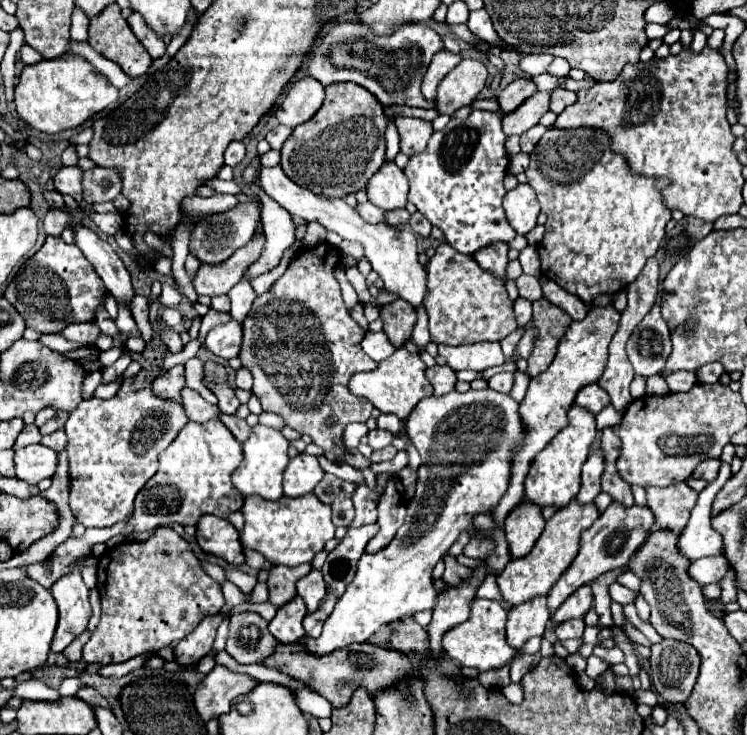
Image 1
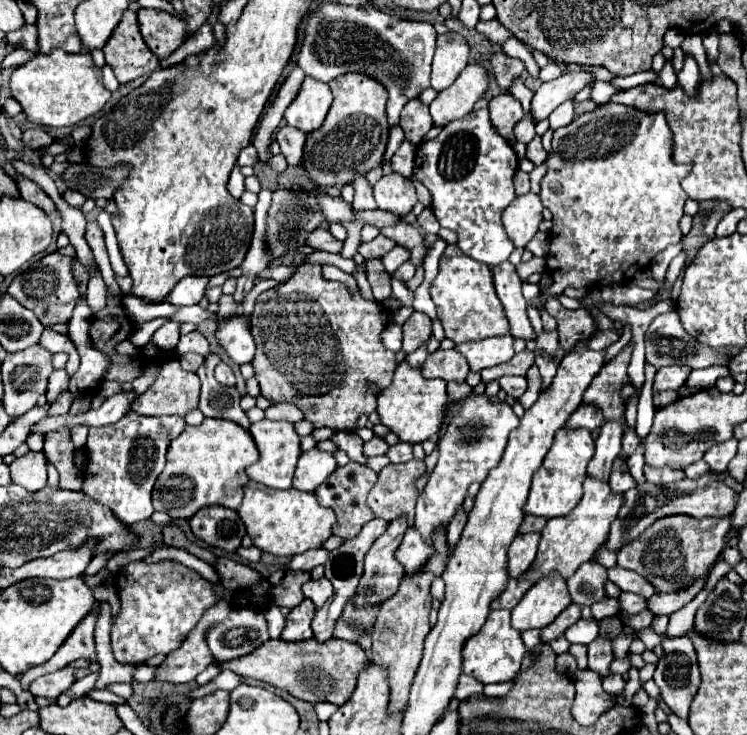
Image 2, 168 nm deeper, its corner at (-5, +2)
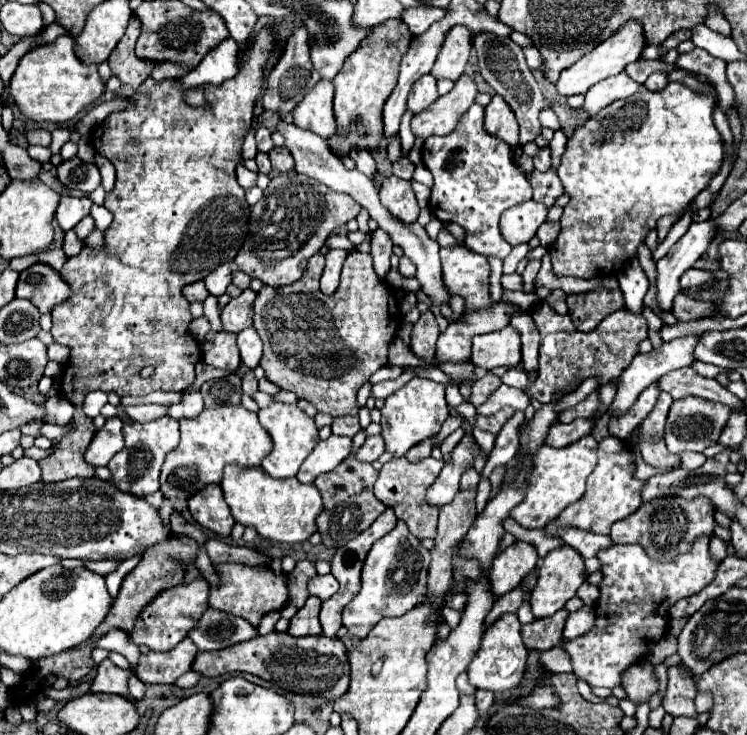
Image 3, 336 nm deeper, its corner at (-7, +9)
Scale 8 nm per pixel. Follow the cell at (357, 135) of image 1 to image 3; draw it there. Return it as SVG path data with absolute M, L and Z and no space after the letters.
M388 19L372 29L372 33L360 43L360 47L344 61L334 83L334 115L338 121L338 137L330 139L334 153L344 159L352 145L370 149L382 139L382 105L394 91L398 81L398 65L412 35L402 19Z

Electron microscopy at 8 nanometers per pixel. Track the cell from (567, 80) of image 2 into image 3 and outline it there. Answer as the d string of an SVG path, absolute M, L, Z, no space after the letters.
M626 21L618 33L610 35L606 41L602 41L598 47L594 47L594 51L590 51L588 55L584 55L580 61L576 61L570 69L564 69L560 73L560 79L556 83L556 89L560 91L560 95L570 97L576 93L586 93L592 85L596 85L602 79L608 79L612 75L618 75L626 69L628 63L634 63L640 59L642 49L646 45L646 37L644 37L644 29L640 25L640 21Z

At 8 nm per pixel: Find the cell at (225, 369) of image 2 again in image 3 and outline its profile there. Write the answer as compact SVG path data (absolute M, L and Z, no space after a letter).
M220 331L214 335L214 347L206 351L204 361L212 367L234 371L240 365L240 351L236 345L236 333Z

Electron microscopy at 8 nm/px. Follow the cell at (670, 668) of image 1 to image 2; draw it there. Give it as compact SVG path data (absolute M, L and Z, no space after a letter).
M654 616L654 622L650 628L654 632L658 632L658 636L662 636L662 648L666 650L664 656L658 660L658 668L654 672L654 682L658 684L660 694L664 698L664 702L670 706L670 710L674 714L678 714L680 718L688 718L690 702L696 696L696 690L700 686L700 672L698 672L694 646L686 636L680 636L680 638L666 636L666 616Z

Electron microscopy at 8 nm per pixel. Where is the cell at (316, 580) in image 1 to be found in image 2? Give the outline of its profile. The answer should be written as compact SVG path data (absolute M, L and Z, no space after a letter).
M320 578L320 580L310 580L302 586L302 592L306 598L310 598L314 602L316 608L322 608L324 602L334 594L332 590L332 584L326 580L326 578Z

